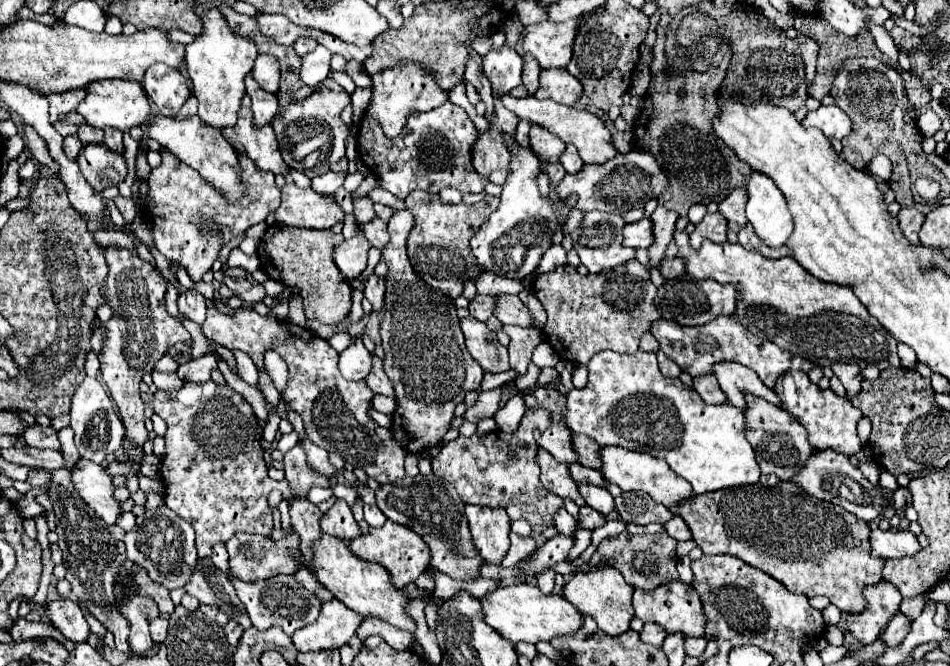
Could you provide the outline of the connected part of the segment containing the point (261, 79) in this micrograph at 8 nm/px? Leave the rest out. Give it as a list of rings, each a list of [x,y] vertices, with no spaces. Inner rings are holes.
[[[257,55],[255,59],[255,67],[253,67],[253,79],[269,93],[277,93],[279,89],[279,79],[281,79],[281,71],[279,71],[279,61],[273,55]]]

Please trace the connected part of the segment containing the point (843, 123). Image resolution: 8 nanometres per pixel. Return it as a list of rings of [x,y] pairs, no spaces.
[[[837,105],[819,107],[817,111],[807,113],[807,117],[801,123],[803,123],[803,127],[821,129],[825,133],[825,137],[843,139],[851,133],[851,119]]]

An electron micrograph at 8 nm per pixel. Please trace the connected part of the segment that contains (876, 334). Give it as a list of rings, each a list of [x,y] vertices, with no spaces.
[[[675,231],[673,241],[679,249],[677,257],[685,259],[685,269],[695,279],[713,279],[717,283],[731,283],[739,291],[739,299],[735,305],[735,315],[747,331],[753,335],[759,335],[761,339],[771,339],[771,343],[791,351],[793,355],[799,355],[803,359],[809,359],[813,365],[819,367],[831,367],[833,363],[857,363],[859,367],[875,365],[879,369],[887,367],[901,367],[899,355],[897,355],[897,339],[881,327],[881,323],[869,315],[869,311],[859,303],[851,287],[833,285],[815,279],[809,271],[805,271],[793,257],[781,257],[781,259],[765,259],[757,251],[747,251],[739,243],[713,243],[709,239],[703,241],[701,249],[693,249],[689,245],[689,237],[685,231]]]

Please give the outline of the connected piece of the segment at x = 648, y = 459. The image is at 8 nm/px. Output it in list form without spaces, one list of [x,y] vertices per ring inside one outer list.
[[[601,447],[601,473],[605,481],[619,485],[621,491],[645,491],[665,507],[671,507],[693,495],[691,485],[677,477],[671,467],[663,463],[663,459],[653,459],[651,455],[627,451],[623,447]]]

